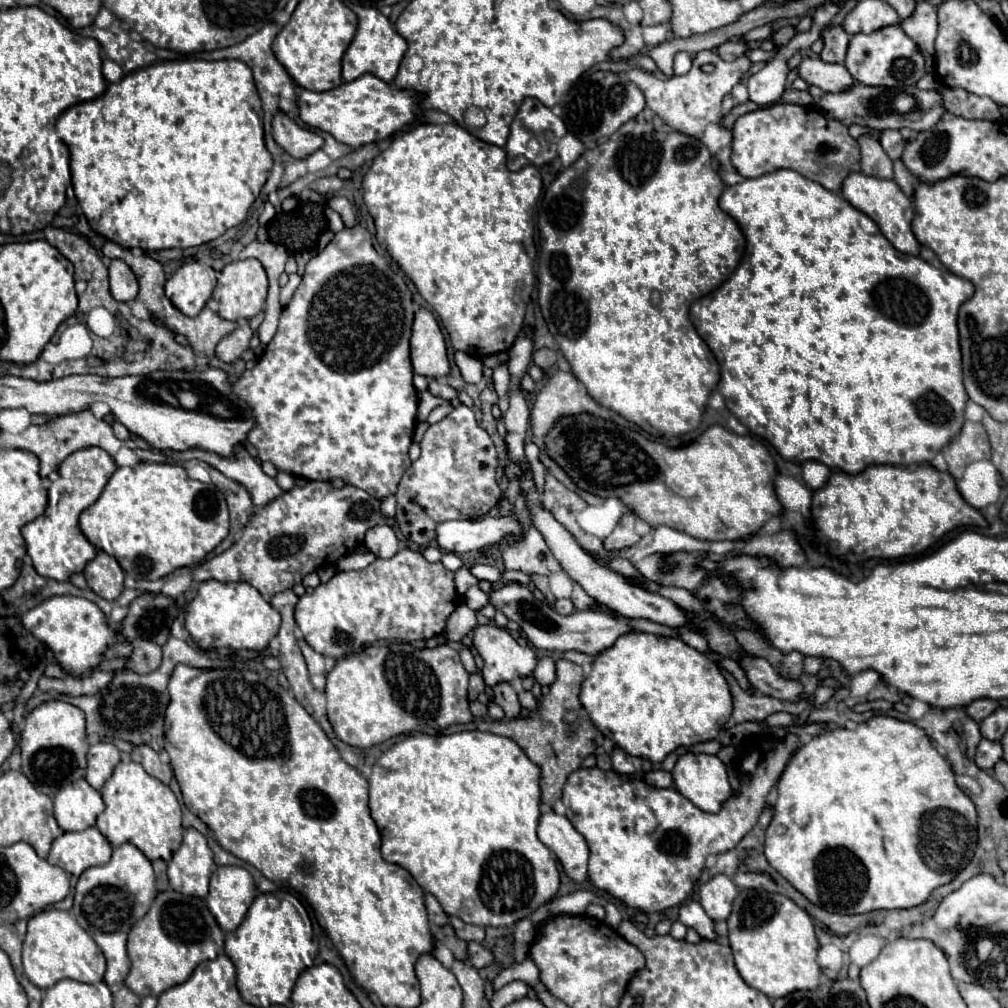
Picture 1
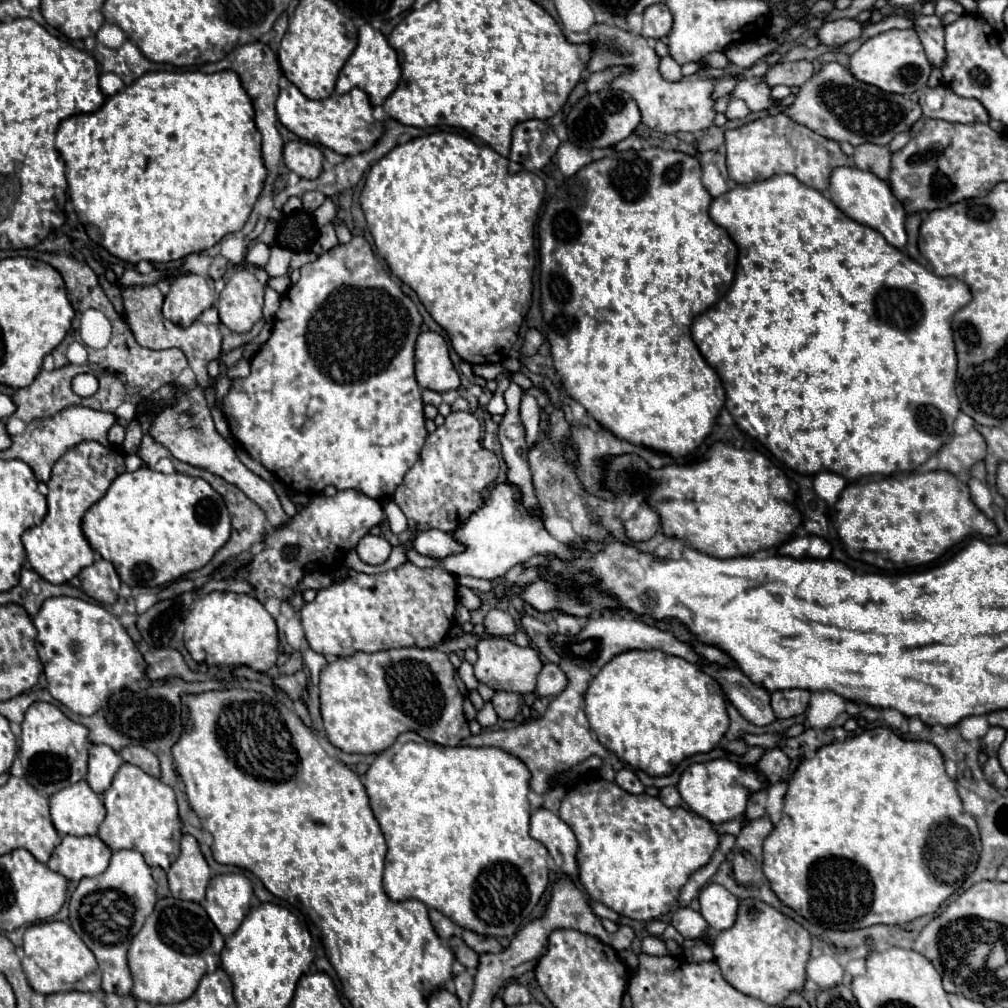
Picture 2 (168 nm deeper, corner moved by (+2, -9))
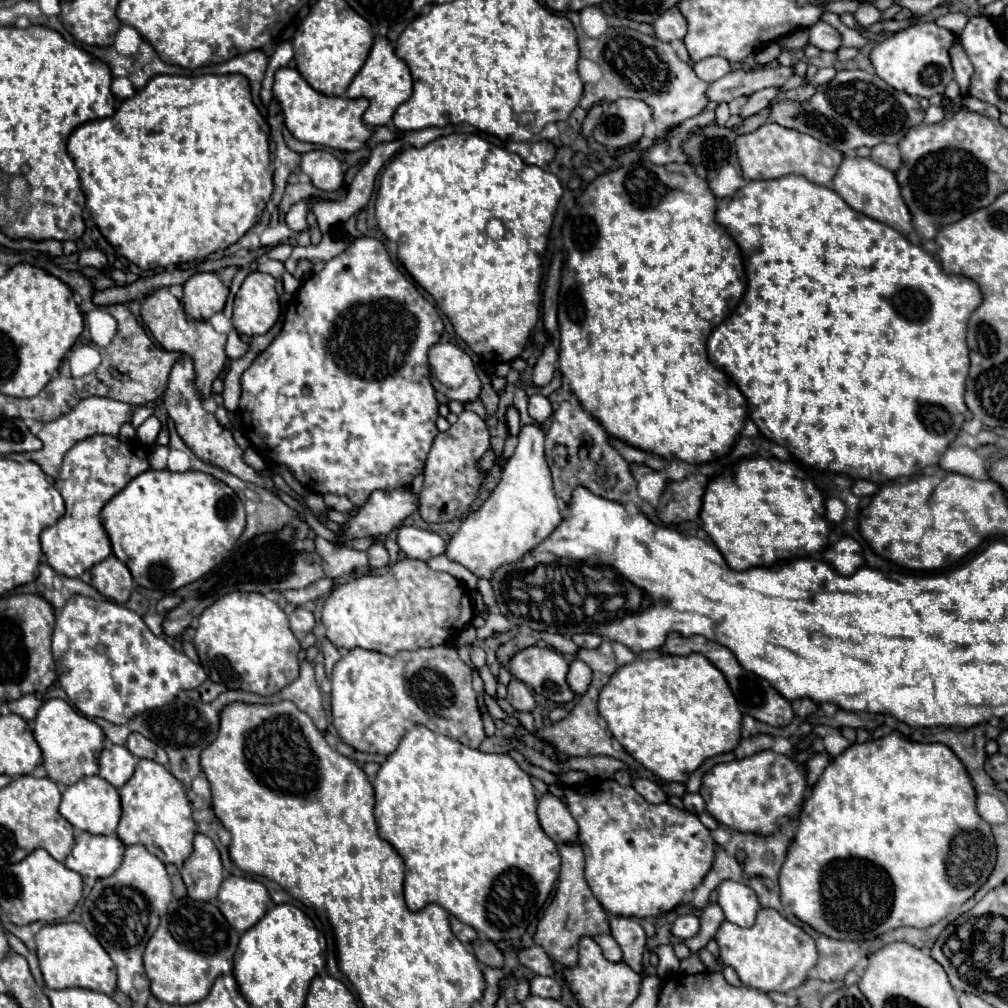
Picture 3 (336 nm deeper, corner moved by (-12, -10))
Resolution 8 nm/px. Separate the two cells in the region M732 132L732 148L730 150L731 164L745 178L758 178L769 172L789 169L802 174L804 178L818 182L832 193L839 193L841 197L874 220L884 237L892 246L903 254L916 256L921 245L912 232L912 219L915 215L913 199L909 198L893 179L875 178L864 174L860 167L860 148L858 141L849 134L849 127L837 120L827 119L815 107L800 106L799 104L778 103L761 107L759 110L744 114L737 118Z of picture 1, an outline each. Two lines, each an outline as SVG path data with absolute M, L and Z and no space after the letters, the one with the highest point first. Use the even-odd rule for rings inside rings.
M778 103L761 107L759 110L737 118L732 132L731 164L745 178L758 178L769 172L789 169L802 174L804 178L818 182L832 193L841 193L842 182L850 172L861 172L858 141L849 134L849 127L837 120L827 119L815 107L799 104Z
M850 172L842 182L840 195L851 206L874 220L884 237L890 241L896 250L912 256L919 254L921 245L914 236L911 225L915 215L913 199L904 194L893 179L875 178L864 174L864 172Z

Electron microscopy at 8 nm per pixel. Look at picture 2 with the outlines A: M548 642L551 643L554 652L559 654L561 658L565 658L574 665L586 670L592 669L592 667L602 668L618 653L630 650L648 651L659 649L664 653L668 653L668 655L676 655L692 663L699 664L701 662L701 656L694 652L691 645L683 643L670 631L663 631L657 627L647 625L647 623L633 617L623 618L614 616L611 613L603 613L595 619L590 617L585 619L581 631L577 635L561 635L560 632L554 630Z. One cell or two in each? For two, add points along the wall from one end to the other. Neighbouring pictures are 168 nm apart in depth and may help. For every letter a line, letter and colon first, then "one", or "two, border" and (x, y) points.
A: one

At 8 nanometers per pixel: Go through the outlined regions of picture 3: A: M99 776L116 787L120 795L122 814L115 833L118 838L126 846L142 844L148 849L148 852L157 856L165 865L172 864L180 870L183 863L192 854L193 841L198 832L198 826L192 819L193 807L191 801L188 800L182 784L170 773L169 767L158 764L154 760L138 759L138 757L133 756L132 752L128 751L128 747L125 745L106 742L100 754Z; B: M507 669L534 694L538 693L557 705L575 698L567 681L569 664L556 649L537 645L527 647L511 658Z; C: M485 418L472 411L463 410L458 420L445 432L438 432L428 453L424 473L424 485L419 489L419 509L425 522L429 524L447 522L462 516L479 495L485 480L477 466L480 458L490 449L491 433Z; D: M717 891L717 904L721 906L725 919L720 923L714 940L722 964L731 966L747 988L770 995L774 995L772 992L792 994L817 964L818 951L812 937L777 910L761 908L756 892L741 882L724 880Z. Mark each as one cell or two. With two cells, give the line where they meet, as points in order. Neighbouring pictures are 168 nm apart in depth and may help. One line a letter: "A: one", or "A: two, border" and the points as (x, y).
A: two, border (139, 759), (132, 774), (119, 789)
B: one
C: one
D: two, border (761, 908), (757, 912), (754, 922), (749, 927), (740, 926), (724, 919)

